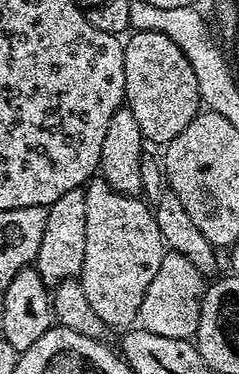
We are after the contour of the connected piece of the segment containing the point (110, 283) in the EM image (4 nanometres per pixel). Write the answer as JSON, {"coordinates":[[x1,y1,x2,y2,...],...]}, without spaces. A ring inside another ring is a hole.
{"coordinates":[[95,181,83,187,86,196,86,256,78,280,86,292,86,300,90,300,90,308,98,312,98,317,109,328,128,328,140,317,142,296,146,296,150,280,154,280,158,268,162,268,162,256,166,253,166,247,162,232,158,232,153,207,143,197,119,194,117,190,110,188,108,182]]}

